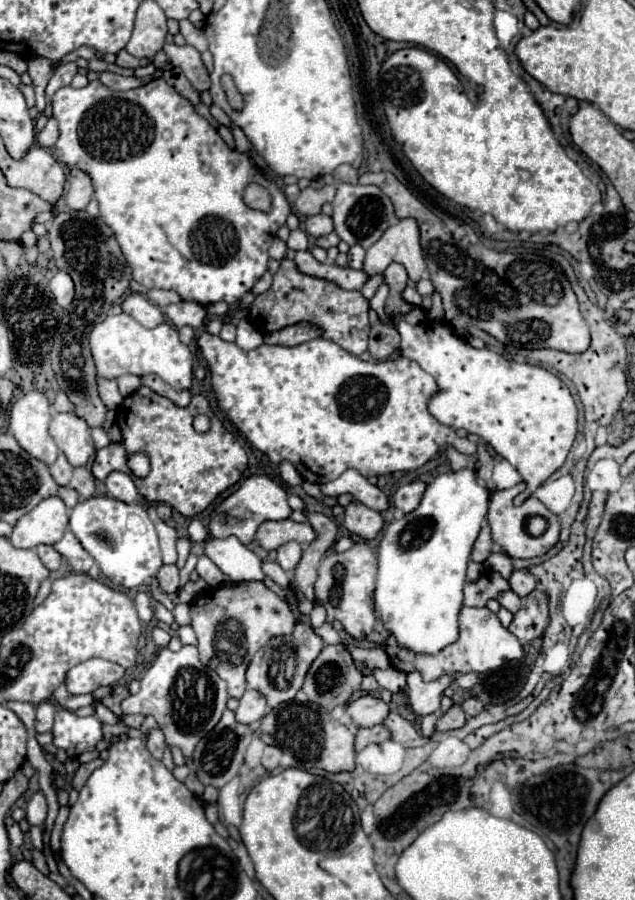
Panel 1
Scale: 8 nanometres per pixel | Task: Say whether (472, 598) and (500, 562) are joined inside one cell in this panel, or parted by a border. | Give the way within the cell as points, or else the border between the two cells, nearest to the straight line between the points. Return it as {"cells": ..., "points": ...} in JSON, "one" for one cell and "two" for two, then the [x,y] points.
{"cells":"two","points":[[485,571],[497,572],[498,574],[501,574],[505,579],[508,580]]}

